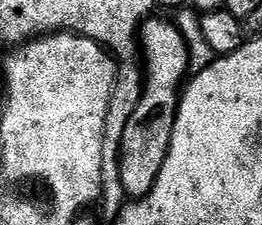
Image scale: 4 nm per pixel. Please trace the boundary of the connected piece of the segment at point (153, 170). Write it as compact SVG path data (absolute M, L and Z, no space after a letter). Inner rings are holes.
M145 19L142 25L142 60L146 65L144 93L141 94L137 109L130 116L120 140L121 180L125 197L128 198L148 196L166 162L176 121L176 109L180 106L182 85L190 72L187 42L183 34L171 19L152 19Z

